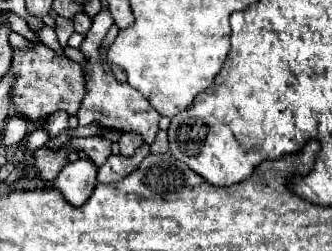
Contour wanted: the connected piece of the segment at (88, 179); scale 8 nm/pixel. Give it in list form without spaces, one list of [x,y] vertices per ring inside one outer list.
[[[91,160],[69,162],[57,176],[55,188],[73,206],[83,206],[97,184],[97,166]]]

